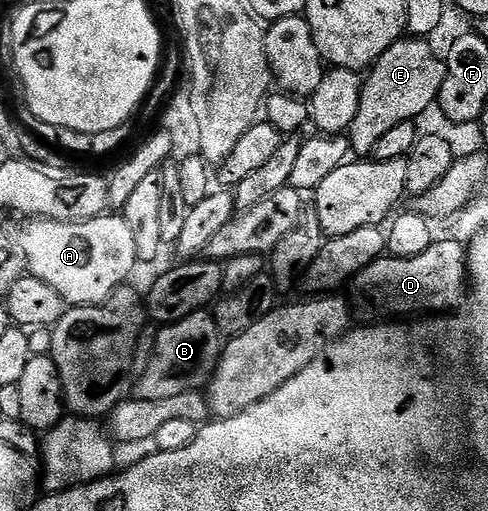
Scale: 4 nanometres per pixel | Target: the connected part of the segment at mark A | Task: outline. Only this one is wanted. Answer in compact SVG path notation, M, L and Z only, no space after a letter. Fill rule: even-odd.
M104 212L98 218L87 218L78 224L73 222L58 222L52 218L32 217L31 222L23 230L22 261L26 273L32 274L37 280L45 280L53 292L63 297L64 303L71 306L98 306L110 298L113 291L120 289L123 282L131 274L137 255L133 244L133 232L129 232L129 224L121 216L115 218L111 212Z

